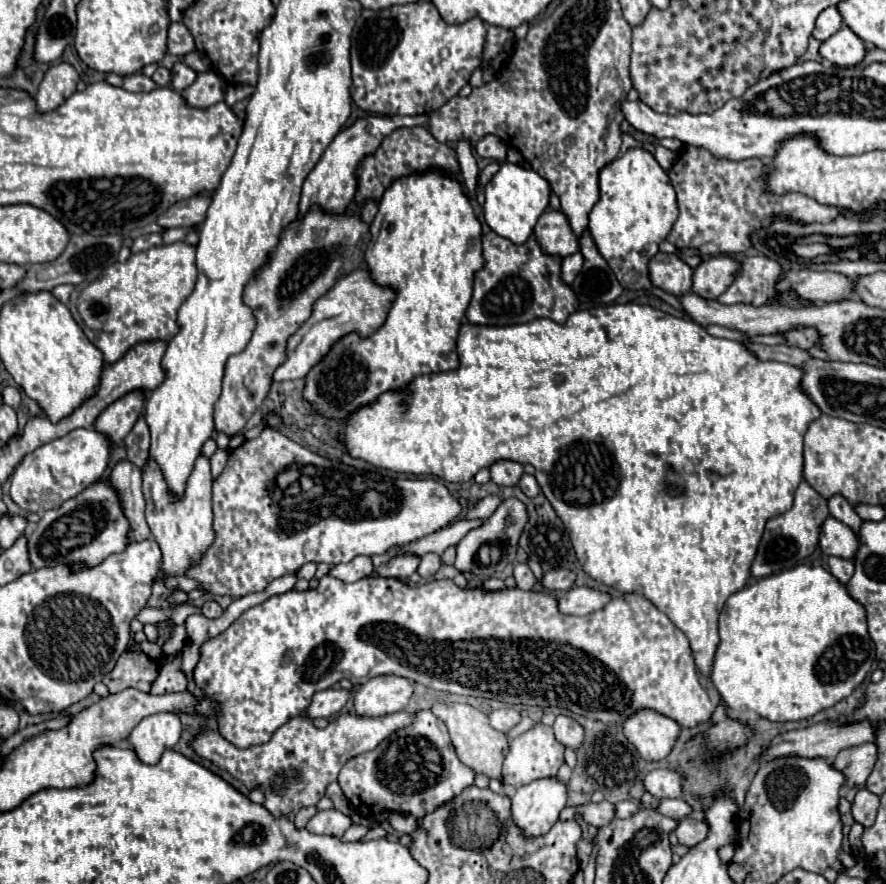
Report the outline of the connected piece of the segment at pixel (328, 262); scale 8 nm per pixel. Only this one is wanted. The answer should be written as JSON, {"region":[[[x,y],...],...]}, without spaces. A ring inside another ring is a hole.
{"region":[[[312,207],[304,219],[286,227],[268,267],[244,289],[244,303],[252,307],[258,325],[246,349],[232,355],[226,363],[222,395],[214,405],[216,431],[234,437],[244,429],[246,421],[266,399],[274,369],[286,359],[286,339],[310,317],[312,303],[324,295],[336,279],[364,263],[368,241],[370,231],[360,217],[326,215],[318,207]]]}

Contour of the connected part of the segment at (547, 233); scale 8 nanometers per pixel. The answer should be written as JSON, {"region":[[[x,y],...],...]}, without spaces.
{"region":[[[550,207],[538,219],[534,227],[534,235],[536,235],[536,241],[540,243],[540,249],[546,255],[568,257],[580,249],[578,239],[572,233],[566,217],[560,211],[552,211]]]}

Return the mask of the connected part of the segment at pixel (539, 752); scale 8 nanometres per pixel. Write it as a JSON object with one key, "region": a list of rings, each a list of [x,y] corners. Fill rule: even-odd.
{"region":[[[540,723],[510,743],[510,751],[508,751],[508,755],[504,759],[504,767],[502,767],[504,785],[522,787],[522,785],[536,781],[536,779],[556,777],[556,773],[562,765],[564,765],[564,747],[556,741],[552,727]]]}

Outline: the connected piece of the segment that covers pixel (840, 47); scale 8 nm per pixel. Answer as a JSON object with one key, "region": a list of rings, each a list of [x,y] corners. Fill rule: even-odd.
{"region":[[[844,27],[822,43],[820,55],[838,67],[854,67],[864,61],[866,43],[850,29]]]}

